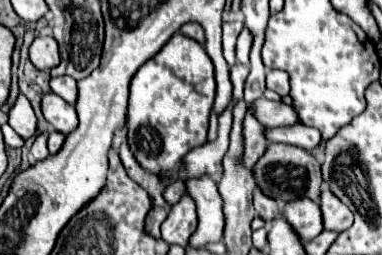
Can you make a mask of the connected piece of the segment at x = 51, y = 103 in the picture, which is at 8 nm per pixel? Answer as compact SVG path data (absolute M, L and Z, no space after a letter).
M49 92L43 96L41 100L41 110L43 110L43 116L45 120L57 130L57 132L63 132L63 134L69 134L71 130L75 130L77 126L77 114L75 114L75 108L65 102L61 96Z

